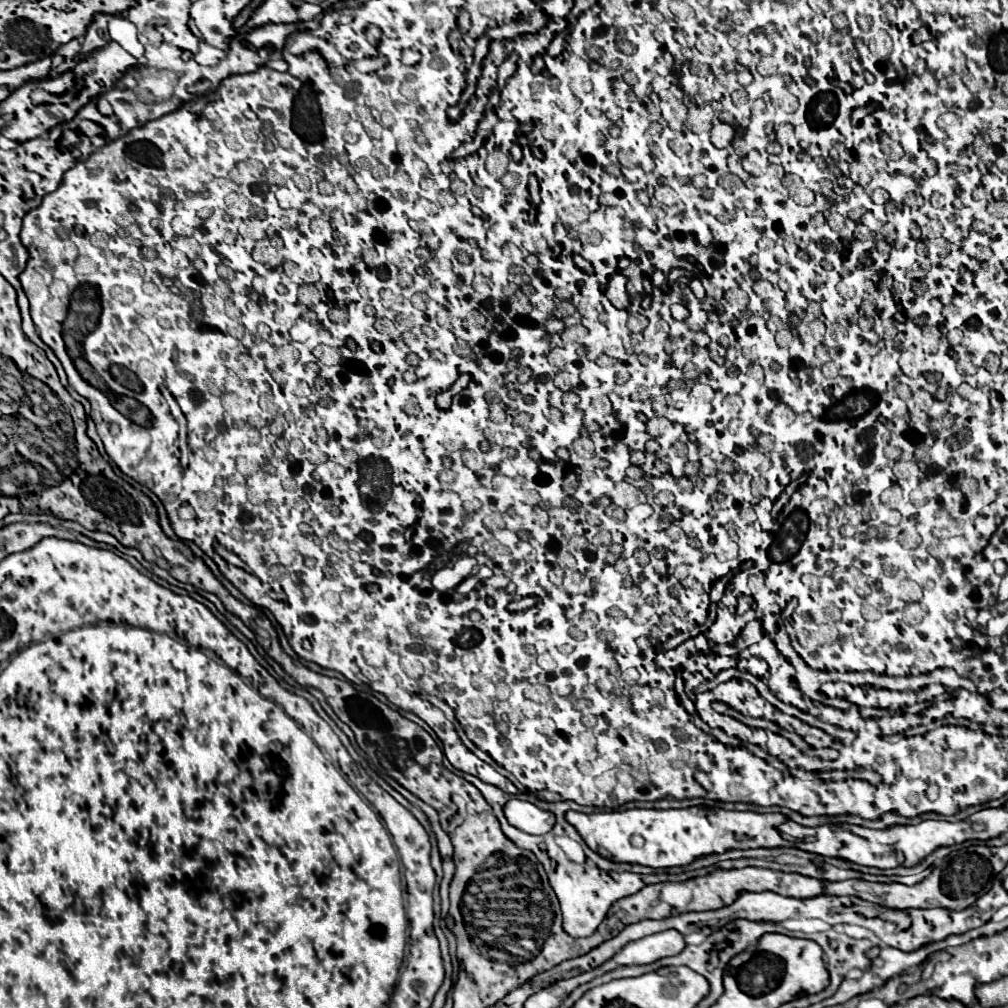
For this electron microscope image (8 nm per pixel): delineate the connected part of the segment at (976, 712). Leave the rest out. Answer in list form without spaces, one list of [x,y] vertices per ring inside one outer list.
[[[963,690],[963,694],[952,699],[952,704],[952,711],[948,713],[953,717],[967,718],[979,724],[989,723],[989,709],[994,709],[978,690],[975,693]]]

